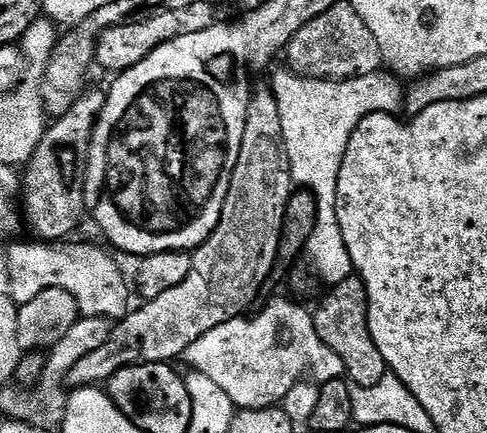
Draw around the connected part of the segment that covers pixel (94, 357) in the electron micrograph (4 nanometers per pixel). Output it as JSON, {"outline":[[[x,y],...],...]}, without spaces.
{"outline":[[[270,89],[255,90],[250,97],[244,141],[240,145],[240,161],[236,161],[236,169],[228,185],[228,197],[224,201],[222,216],[214,232],[193,252],[188,277],[184,277],[184,281],[180,281],[176,289],[168,289],[168,293],[160,293],[160,297],[145,300],[139,311],[124,316],[119,323],[116,323],[110,330],[108,341],[100,345],[100,349],[87,353],[82,360],[76,361],[68,376],[68,383],[71,383],[69,386],[74,389],[98,387],[109,384],[110,378],[125,367],[141,363],[170,363],[175,361],[174,359],[181,360],[188,347],[203,337],[204,333],[211,332],[216,325],[224,325],[224,321],[245,316],[251,310],[249,307],[257,301],[258,290],[265,285],[266,278],[269,280],[274,274],[280,249],[281,230],[284,227],[285,209],[295,187],[281,133],[277,98]]]}

